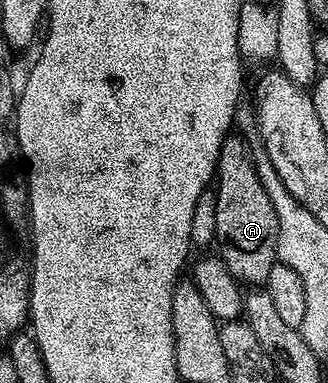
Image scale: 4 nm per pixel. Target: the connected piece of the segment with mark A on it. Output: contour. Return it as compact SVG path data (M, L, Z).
M230 134L223 142L215 180L216 243L221 244L219 255L222 262L227 266L227 270L231 270L231 274L238 282L247 286L268 285L271 270L279 262L277 259L279 218L257 173L254 153L249 153L249 144L243 137Z

